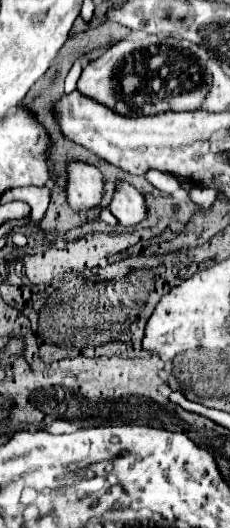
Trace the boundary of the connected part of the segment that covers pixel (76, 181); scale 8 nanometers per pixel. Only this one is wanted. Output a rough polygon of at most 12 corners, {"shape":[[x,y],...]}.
{"shape":[[70,163],[66,193],[74,209],[98,205],[102,173],[88,163]]}

